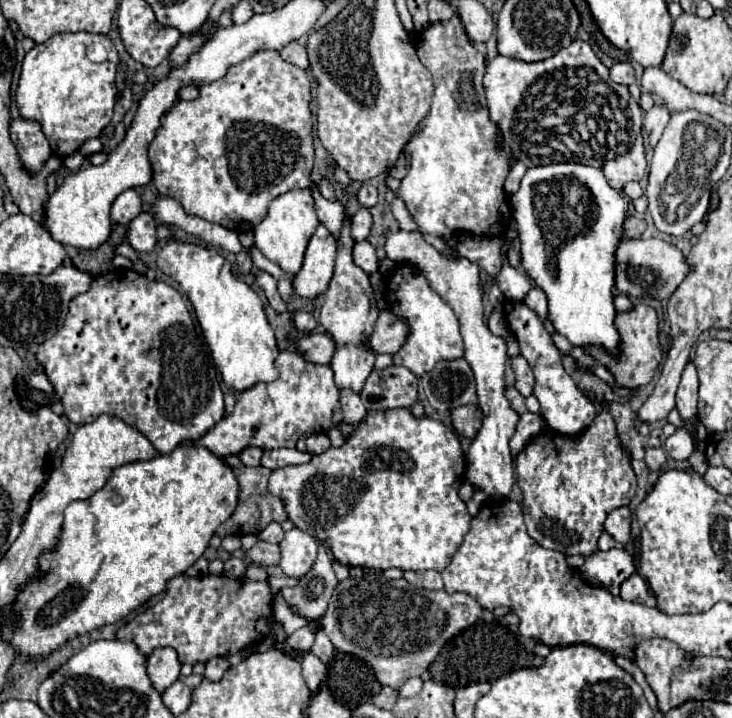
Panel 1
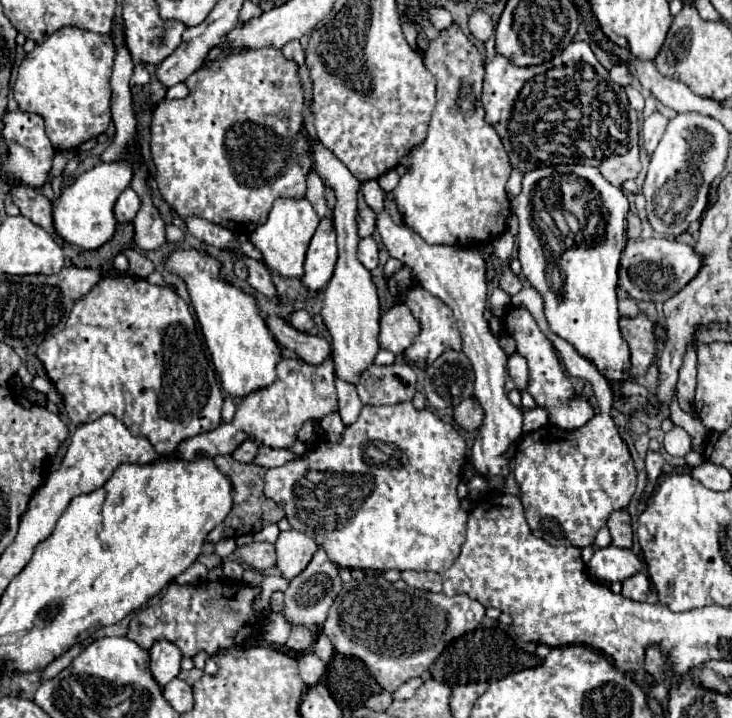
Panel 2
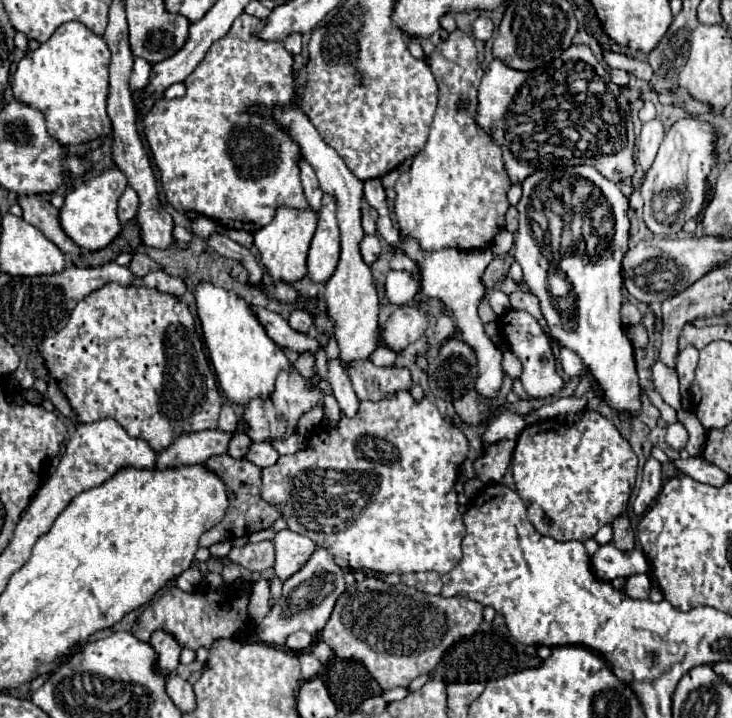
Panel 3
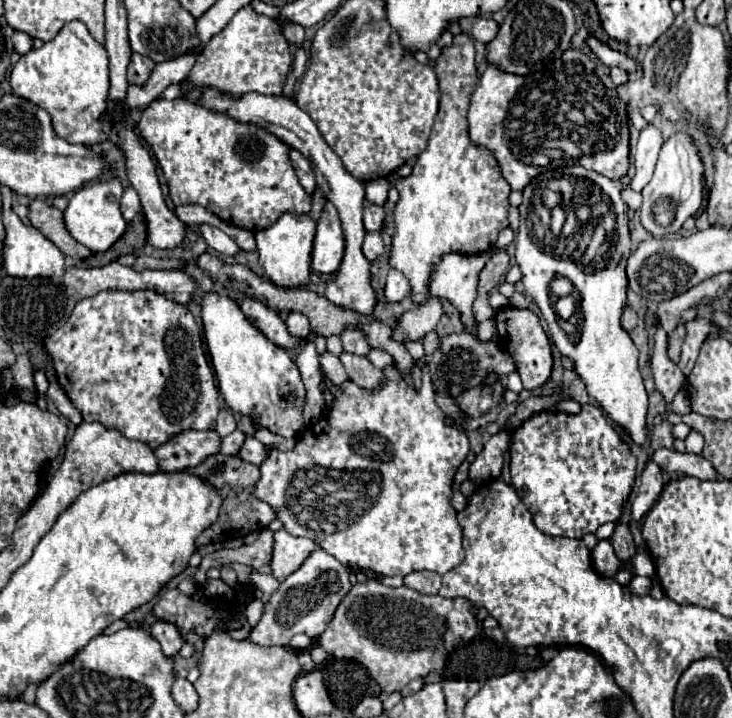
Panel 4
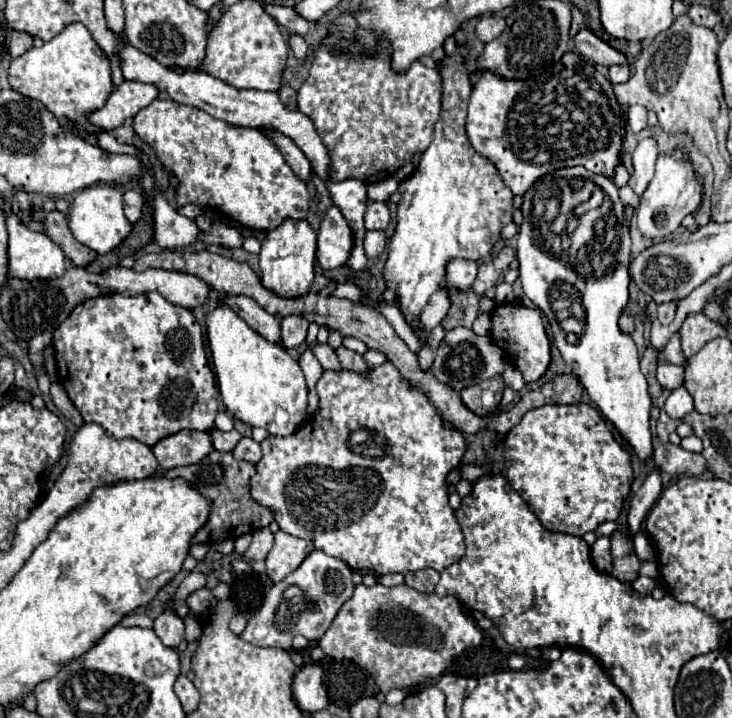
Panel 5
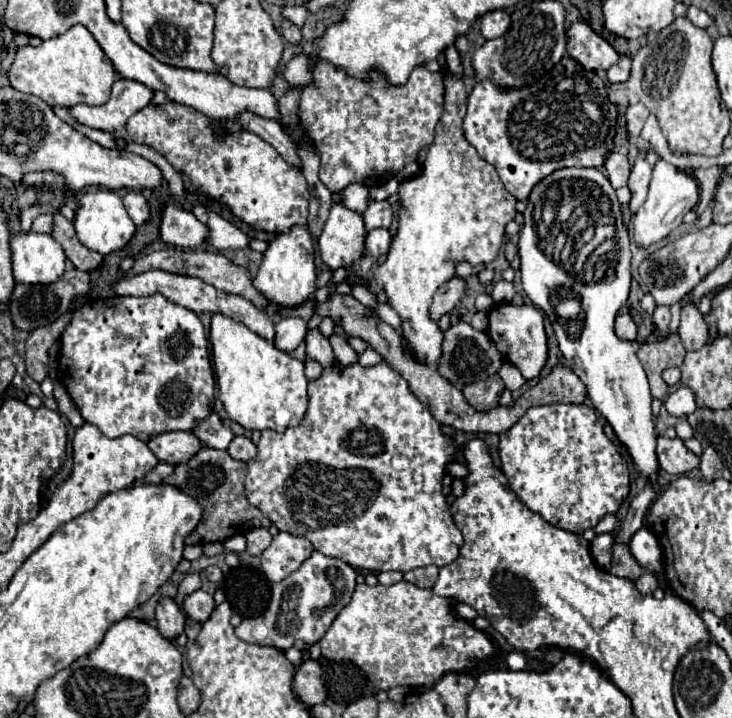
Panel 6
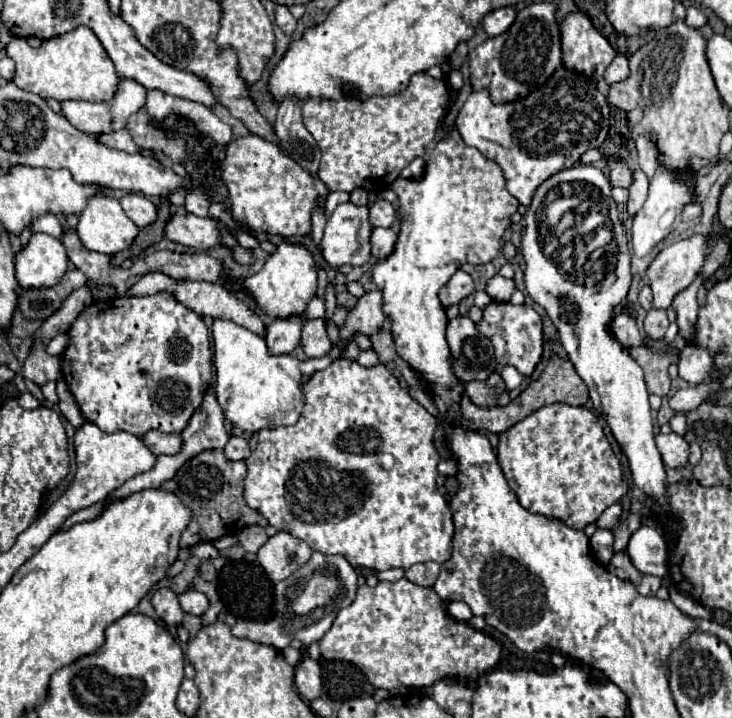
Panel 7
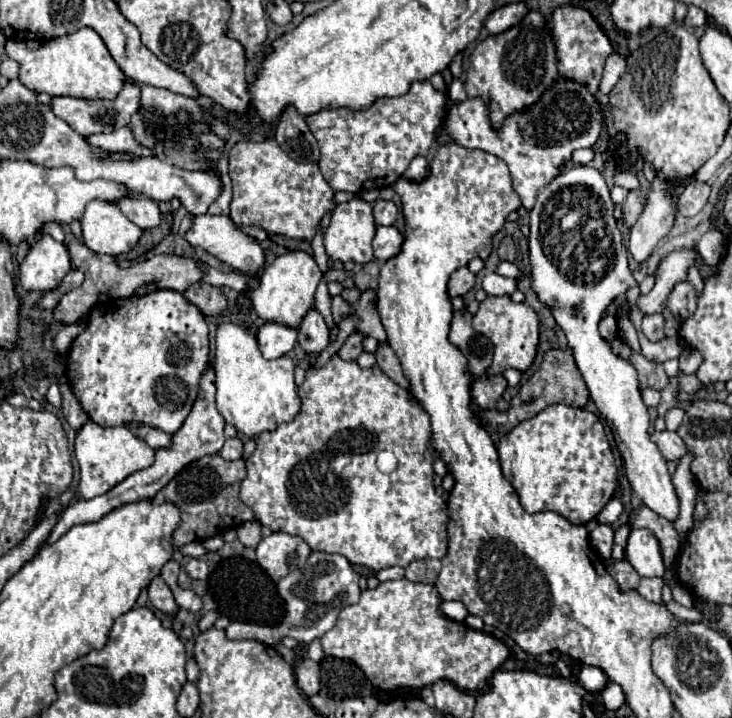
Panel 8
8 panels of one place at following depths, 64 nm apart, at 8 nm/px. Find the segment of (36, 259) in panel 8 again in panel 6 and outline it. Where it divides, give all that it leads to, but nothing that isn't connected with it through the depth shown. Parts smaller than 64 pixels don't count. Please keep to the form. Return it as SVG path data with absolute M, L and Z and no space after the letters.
M18 234L10 244L16 282L52 284L64 274L66 254L50 234Z

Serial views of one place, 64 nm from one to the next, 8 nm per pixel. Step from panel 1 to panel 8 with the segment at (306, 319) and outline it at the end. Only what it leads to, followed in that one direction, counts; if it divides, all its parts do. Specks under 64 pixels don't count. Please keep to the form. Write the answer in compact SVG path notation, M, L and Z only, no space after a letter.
M268 322L258 328L256 338L258 338L264 358L278 358L278 356L288 354L294 348L298 332L294 328Z

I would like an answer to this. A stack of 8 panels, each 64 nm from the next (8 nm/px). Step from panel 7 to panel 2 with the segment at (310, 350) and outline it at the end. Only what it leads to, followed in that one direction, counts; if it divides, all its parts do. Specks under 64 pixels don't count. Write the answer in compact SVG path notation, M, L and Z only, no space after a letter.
M336 376L336 392L338 392L338 412L342 416L342 422L348 426L348 424L354 424L354 420L358 418L360 410L362 410L362 402L356 394L356 388L354 384L350 382L344 382Z

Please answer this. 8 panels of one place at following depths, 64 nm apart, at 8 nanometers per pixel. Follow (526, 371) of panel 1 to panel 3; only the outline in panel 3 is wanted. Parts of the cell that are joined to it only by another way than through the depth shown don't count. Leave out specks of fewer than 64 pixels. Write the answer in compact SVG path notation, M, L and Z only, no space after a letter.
M504 350L504 358L502 358L502 370L504 374L508 374L510 378L520 378L520 372L522 372L522 364L520 360L510 352L510 350Z

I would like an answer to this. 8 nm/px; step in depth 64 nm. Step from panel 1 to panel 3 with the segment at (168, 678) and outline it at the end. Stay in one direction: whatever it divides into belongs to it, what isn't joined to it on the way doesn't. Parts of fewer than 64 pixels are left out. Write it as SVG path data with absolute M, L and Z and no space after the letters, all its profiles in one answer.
M164 630L152 632L150 644L158 652L158 668L166 676L172 674L174 668L178 666L178 662L180 662L180 650L182 650L182 646L176 642L176 638L170 632L164 632Z

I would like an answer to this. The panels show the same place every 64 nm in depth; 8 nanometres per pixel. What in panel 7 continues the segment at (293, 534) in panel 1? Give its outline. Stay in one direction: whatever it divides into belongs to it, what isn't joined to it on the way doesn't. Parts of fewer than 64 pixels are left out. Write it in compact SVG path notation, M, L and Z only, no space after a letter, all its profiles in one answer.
M278 532L258 550L258 562L272 582L280 582L294 574L300 566L310 560L310 546L304 540Z

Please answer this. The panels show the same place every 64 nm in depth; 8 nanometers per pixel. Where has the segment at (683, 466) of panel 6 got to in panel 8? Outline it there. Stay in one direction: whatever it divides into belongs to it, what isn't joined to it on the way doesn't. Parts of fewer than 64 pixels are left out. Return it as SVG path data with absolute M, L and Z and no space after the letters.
M652 432L652 442L658 446L660 454L666 458L666 460L678 460L680 456L686 454L686 446L682 444L682 438L676 434L676 432Z

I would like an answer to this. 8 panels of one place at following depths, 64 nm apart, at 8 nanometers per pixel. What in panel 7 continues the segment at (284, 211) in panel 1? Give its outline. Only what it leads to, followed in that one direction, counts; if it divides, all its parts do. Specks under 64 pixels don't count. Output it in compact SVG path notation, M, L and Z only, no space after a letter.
M282 242L258 274L248 278L236 278L234 284L242 286L254 298L258 310L262 310L264 314L272 318L292 318L306 312L308 302L316 294L316 282L318 274L312 254L304 246Z

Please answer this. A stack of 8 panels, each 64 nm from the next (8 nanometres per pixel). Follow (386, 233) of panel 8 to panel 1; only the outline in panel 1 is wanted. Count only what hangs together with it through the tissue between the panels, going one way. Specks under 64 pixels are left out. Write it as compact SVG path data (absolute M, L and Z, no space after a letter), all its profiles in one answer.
M368 240L356 242L356 246L354 246L354 264L358 264L368 274L372 274L372 272L378 270L376 248Z

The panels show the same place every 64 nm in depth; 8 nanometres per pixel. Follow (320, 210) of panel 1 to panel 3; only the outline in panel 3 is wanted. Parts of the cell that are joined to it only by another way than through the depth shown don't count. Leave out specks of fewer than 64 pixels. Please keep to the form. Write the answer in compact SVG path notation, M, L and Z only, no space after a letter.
M300 160L298 162L298 168L300 168L300 178L302 178L302 188L304 188L304 194L312 206L312 210L320 212L320 200L322 200L322 190L318 186L318 178L312 170L312 166L306 162L306 160Z

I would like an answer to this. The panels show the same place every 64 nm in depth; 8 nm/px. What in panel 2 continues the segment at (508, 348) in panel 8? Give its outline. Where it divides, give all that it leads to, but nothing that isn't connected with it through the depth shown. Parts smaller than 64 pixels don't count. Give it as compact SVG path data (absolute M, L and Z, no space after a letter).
M510 308L502 318L502 328L508 336L514 338L516 352L522 358L526 358L526 362L528 362L526 392L536 400L538 406L550 410L550 422L558 424L558 428L562 428L562 430L574 430L574 428L580 428L582 424L586 424L590 420L590 416L594 416L594 410L588 404L588 400L574 396L574 388L572 388L568 376L564 374L562 366L558 364L558 356L554 352L552 342L542 334L542 330L538 328L532 314L526 308Z

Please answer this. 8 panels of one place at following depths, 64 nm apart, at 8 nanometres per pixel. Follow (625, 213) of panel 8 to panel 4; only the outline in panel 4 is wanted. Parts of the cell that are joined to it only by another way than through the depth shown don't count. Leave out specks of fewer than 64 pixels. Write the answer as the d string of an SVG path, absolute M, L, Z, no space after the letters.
M646 126L640 134L636 152L634 152L634 166L636 166L636 176L630 182L630 188L640 192L652 178L654 174L654 166L656 166L656 158L662 146L662 134L656 126Z

